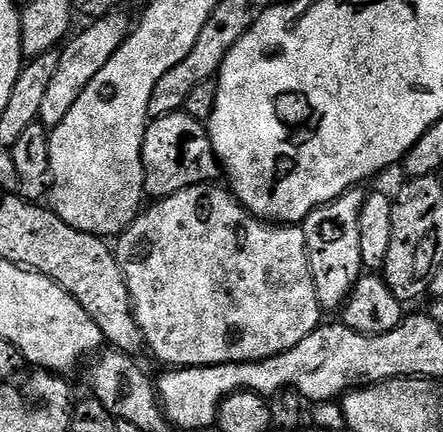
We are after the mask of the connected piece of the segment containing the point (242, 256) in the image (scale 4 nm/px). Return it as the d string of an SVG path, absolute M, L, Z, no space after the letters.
M215 182L195 183L165 199L157 199L151 205L145 206L136 220L125 229L124 234L115 240L114 250L120 263L122 273L126 277L126 285L132 302L132 315L144 334L147 350L153 351L169 368L209 367L223 363L257 363L280 355L284 351L294 349L298 341L302 341L316 328L321 326L322 312L318 293L314 289L314 277L308 268L308 250L303 226L277 225L267 219L251 215L236 199L227 186L215 187Z

